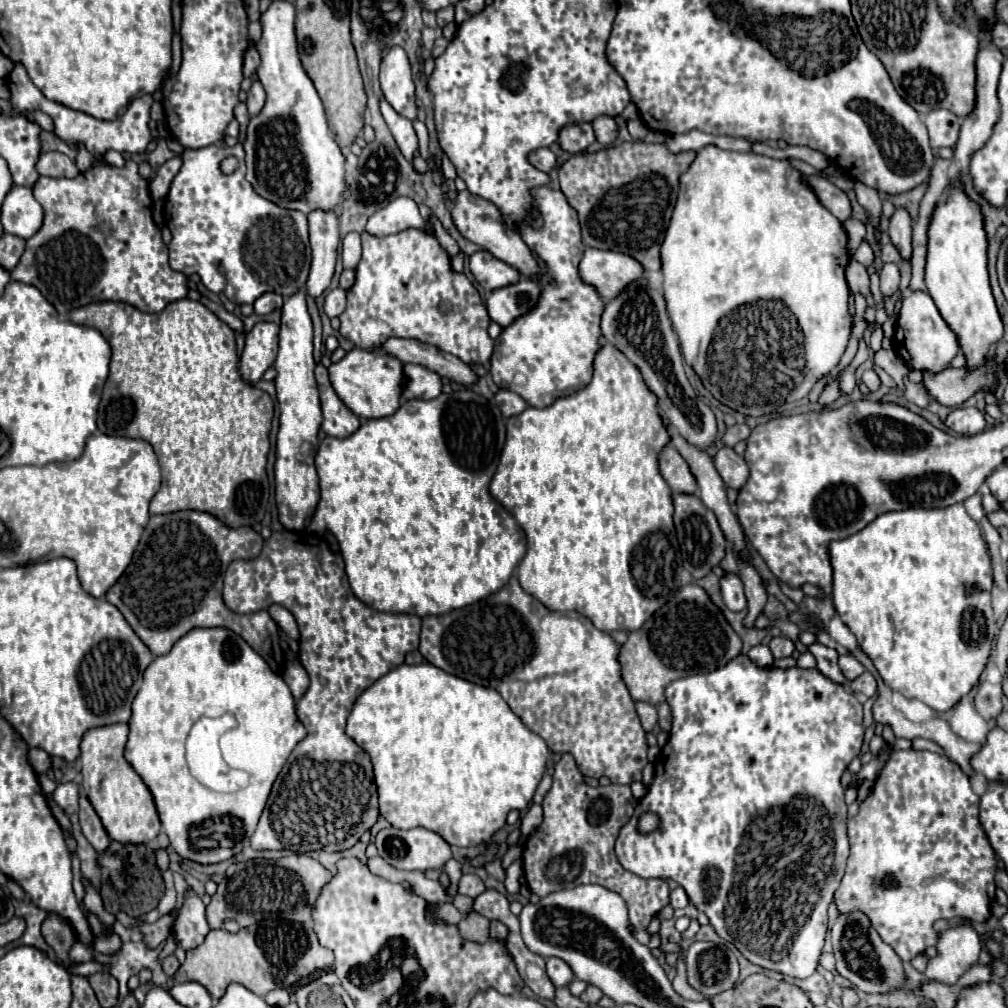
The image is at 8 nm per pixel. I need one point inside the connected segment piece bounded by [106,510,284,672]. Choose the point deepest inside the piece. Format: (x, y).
(174, 583)

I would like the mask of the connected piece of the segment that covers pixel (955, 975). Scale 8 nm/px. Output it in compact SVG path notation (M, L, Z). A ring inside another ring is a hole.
M958 924L938 932L936 942L938 954L928 960L924 976L930 980L954 984L958 978L978 962L980 956L980 936L968 924Z

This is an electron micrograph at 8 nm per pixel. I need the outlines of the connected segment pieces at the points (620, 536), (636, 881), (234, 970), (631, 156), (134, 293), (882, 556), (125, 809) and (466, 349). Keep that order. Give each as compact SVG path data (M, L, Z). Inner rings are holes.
M606 342L604 346L602 346L602 350L596 354L596 360L594 360L594 376L592 376L592 382L584 388L584 390L580 390L580 392L576 392L576 394L572 394L572 396L566 396L566 398L558 398L554 404L550 404L550 406L546 406L546 408L526 408L522 414L518 414L518 416L512 416L510 420L508 420L508 424L506 424L506 444L504 444L504 450L502 450L502 456L500 456L500 464L498 464L498 470L496 470L496 474L494 474L494 478L492 478L492 484L490 484L490 494L506 508L508 511L512 511L512 516L518 520L518 524L524 528L524 532L526 532L526 540L528 540L528 552L526 552L526 556L522 558L522 562L520 562L520 566L518 566L518 580L520 580L520 586L528 592L528 594L532 594L534 598L538 598L546 608L550 608L550 610L560 610L560 612L564 612L564 610L576 610L576 612L580 612L580 614L584 614L586 618L590 618L590 622L598 628L598 630L604 630L604 632L614 632L614 630L622 630L622 632L632 632L632 630L638 630L660 606L664 606L664 602L668 602L668 598L672 598L672 594L674 594L674 588L680 588L680 576L682 576L682 558L680 558L680 554L676 554L676 546L678 546L678 540L676 540L676 530L674 530L674 522L672 522L672 514L674 514L674 502L672 502L672 490L670 490L670 486L664 482L664 478L662 478L662 474L660 474L660 468L658 468L658 456L660 456L660 452L666 448L670 444L670 438L668 438L668 430L666 430L666 426L664 426L664 422L662 422L662 414L660 414L660 408L656 406L656 394L652 394L652 390L648 390L648 386L644 386L644 376L640 374L640 370L636 370L636 366L632 364L632 362L628 362L628 358L624 358L624 354L620 354L620 350L616 350L616 346L612 346L610 342ZM660 530L664 530L664 548L660 548L660 544L658 544L658 550L662 550L662 556L660 556L660 552L656 550L656 554L634 554L636 550L642 550L642 552L648 552L652 546L656 546L656 544L648 544L648 546L642 546L642 544L646 544L648 542L648 536L652 536L654 532L660 532Z
M562 754L560 762L554 766L554 782L552 782L552 788L550 792L546 794L544 802L542 802L542 808L544 808L544 820L542 824L538 826L538 830L528 838L528 842L524 844L524 854L522 854L522 864L524 864L524 874L526 874L526 880L528 880L528 886L534 894L538 894L540 898L552 894L552 892L558 892L558 890L570 890L570 888L576 888L576 886L582 886L582 884L598 884L598 886L604 886L616 894L620 894L628 906L628 918L630 918L630 924L636 928L634 936L640 944L648 944L650 936L646 934L646 926L650 924L650 920L664 908L668 906L668 884L660 878L652 878L652 880L646 880L646 878L640 878L628 870L624 870L620 866L620 862L616 860L616 854L614 854L614 842L618 838L618 832L620 828L630 820L632 812L634 812L634 806L632 806L632 792L630 792L630 786L624 786L624 784L610 784L610 786L588 786L584 782L584 776L582 772L578 770L572 754Z
M268 920L268 922L260 922L260 924L254 924L254 926L242 928L236 934L230 934L224 928L210 930L210 934L206 936L206 940L200 946L196 946L194 950L188 950L186 962L180 966L174 980L176 982L184 982L184 980L200 982L212 994L212 998L216 998L216 1000L226 992L230 982L238 982L238 984L246 986L248 990L252 990L254 994L266 996L270 990L288 988L296 980L312 974L314 970L328 968L332 962L334 962L334 954L328 948L318 944L318 938L312 930L312 924L300 924L300 922L288 922L286 924L284 920Z
M622 142L620 146L602 148L598 152L582 152L570 156L558 168L560 190L566 194L572 208L576 208L584 244L600 250L614 250L636 258L644 270L660 270L660 246L664 232L670 222L672 208L678 196L678 178L688 170L696 152L670 152L666 144L646 144L646 142Z
M132 160L124 168L94 164L86 174L78 174L72 180L40 176L32 190L34 198L44 206L44 224L26 240L26 250L10 276L36 286L60 316L100 300L126 302L142 312L160 312L166 304L186 298L186 276L168 266L168 248L152 220L148 180L138 176L138 166Z
M954 504L948 508L930 508L930 510L928 508L908 508L908 510L898 510L898 512L894 510L894 512L880 514L864 530L848 536L844 540L832 542L828 550L830 550L830 562L834 568L834 590L832 590L834 608L836 608L838 616L842 618L842 622L858 638L860 648L872 658L872 662L874 662L876 670L880 672L882 680L886 682L886 686L890 686L892 690L898 690L906 698L916 698L938 712L950 710L978 682L978 678L988 662L992 638L996 634L996 624L994 624L994 614L992 614L992 604L990 604L992 602L992 562L990 562L988 544L982 536L980 524L968 516L968 512L964 510L962 504Z
M108 724L92 728L84 734L80 744L82 788L112 840L148 844L158 836L162 824L152 792L148 790L140 774L124 758L126 740L128 740L128 724Z
M408 228L386 238L362 232L362 260L356 266L356 282L348 290L348 306L340 314L340 334L344 338L370 352L382 352L380 346L384 346L388 338L412 338L450 352L466 364L488 366L494 352L494 340L488 336L488 324L490 316L478 290L464 274L452 270L450 256L434 232Z

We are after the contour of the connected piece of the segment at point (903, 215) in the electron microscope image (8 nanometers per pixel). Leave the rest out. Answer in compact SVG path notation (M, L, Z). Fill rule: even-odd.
M896 208L892 220L890 220L890 240L902 254L902 262L912 258L912 246L910 246L910 216L906 210Z

